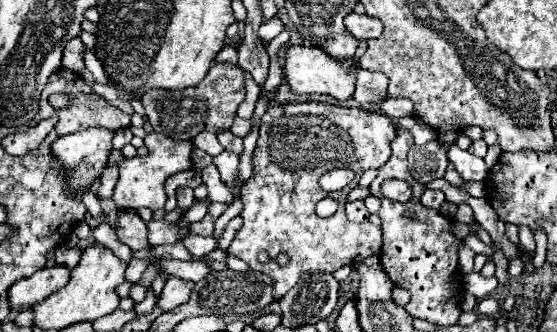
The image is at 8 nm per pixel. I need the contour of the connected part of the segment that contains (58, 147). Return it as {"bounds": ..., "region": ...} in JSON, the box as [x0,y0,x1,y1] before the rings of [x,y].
{"bounds":[52,127,114,197],"region":[[[94,127],[70,133],[54,141],[52,153],[64,167],[68,167],[72,177],[68,193],[80,197],[82,187],[90,185],[104,171],[108,153],[112,149],[112,137],[114,131]]]}

